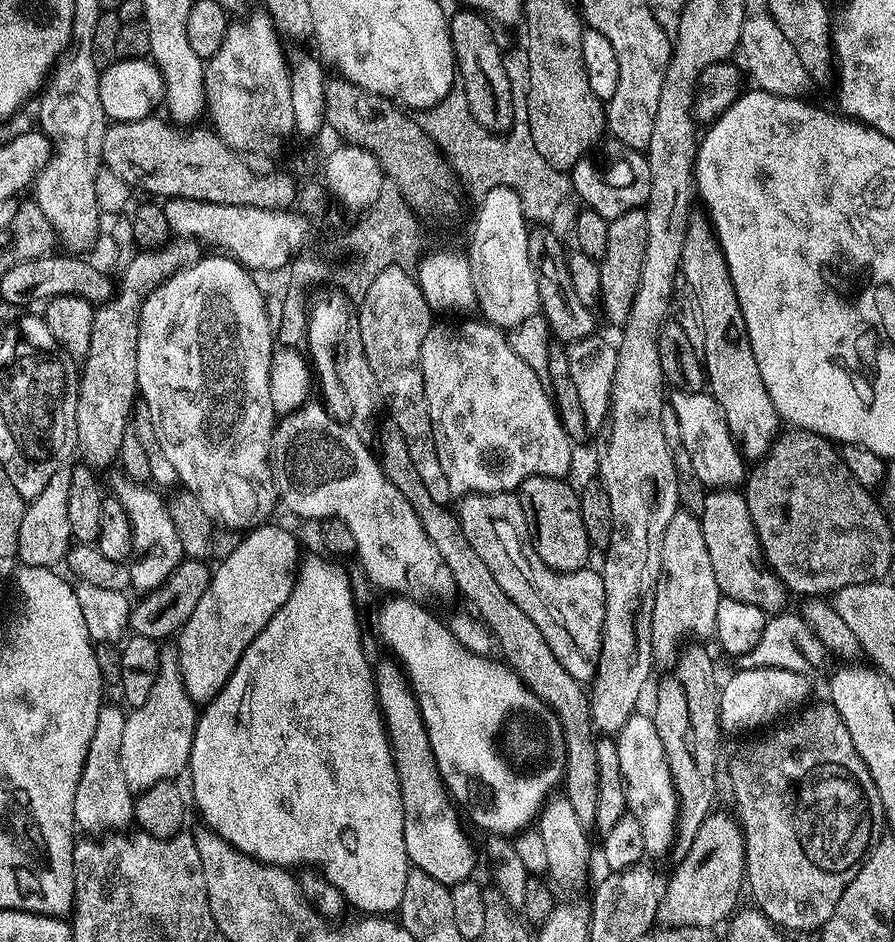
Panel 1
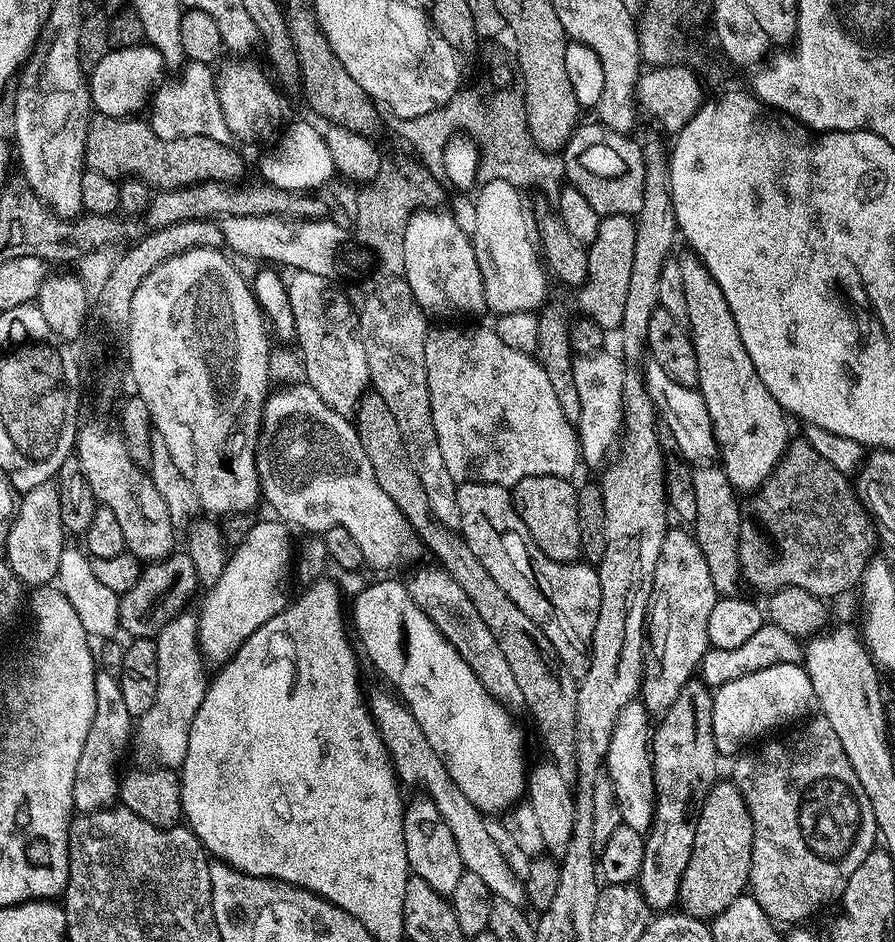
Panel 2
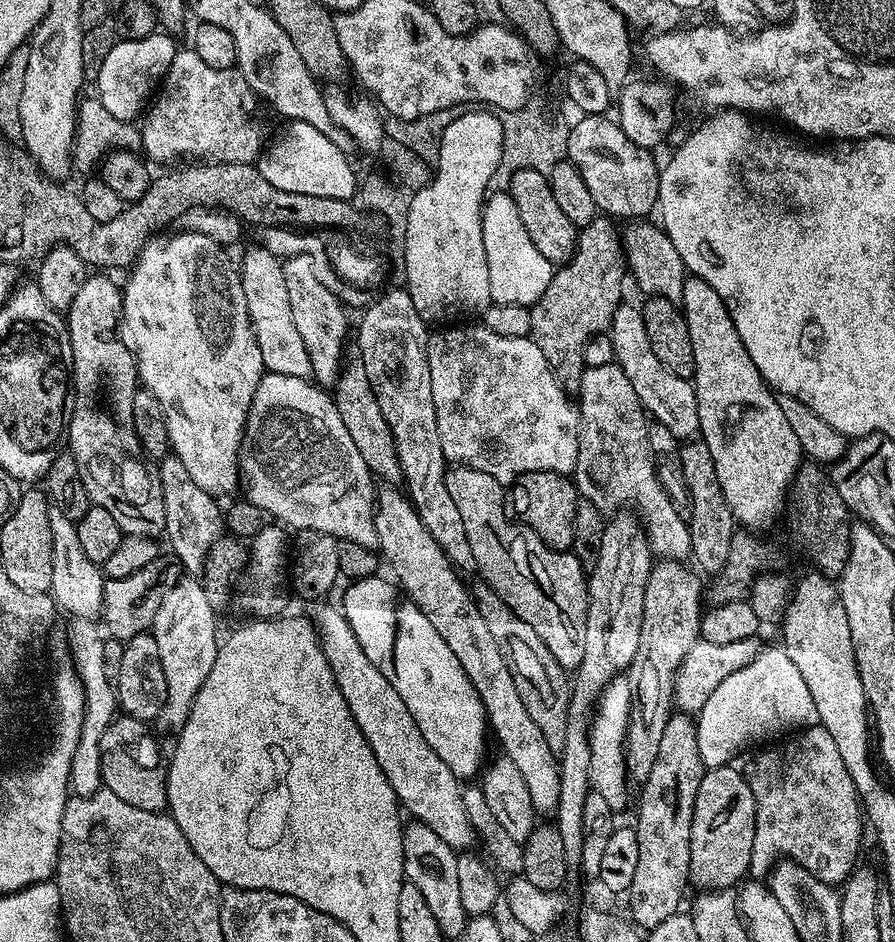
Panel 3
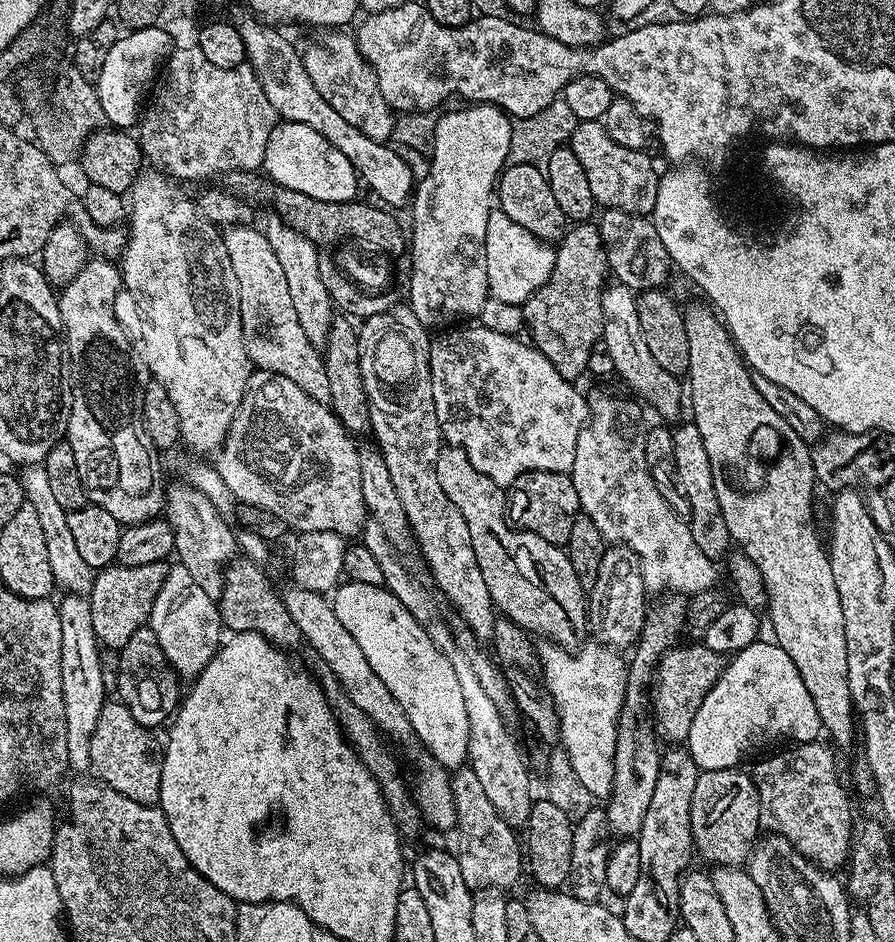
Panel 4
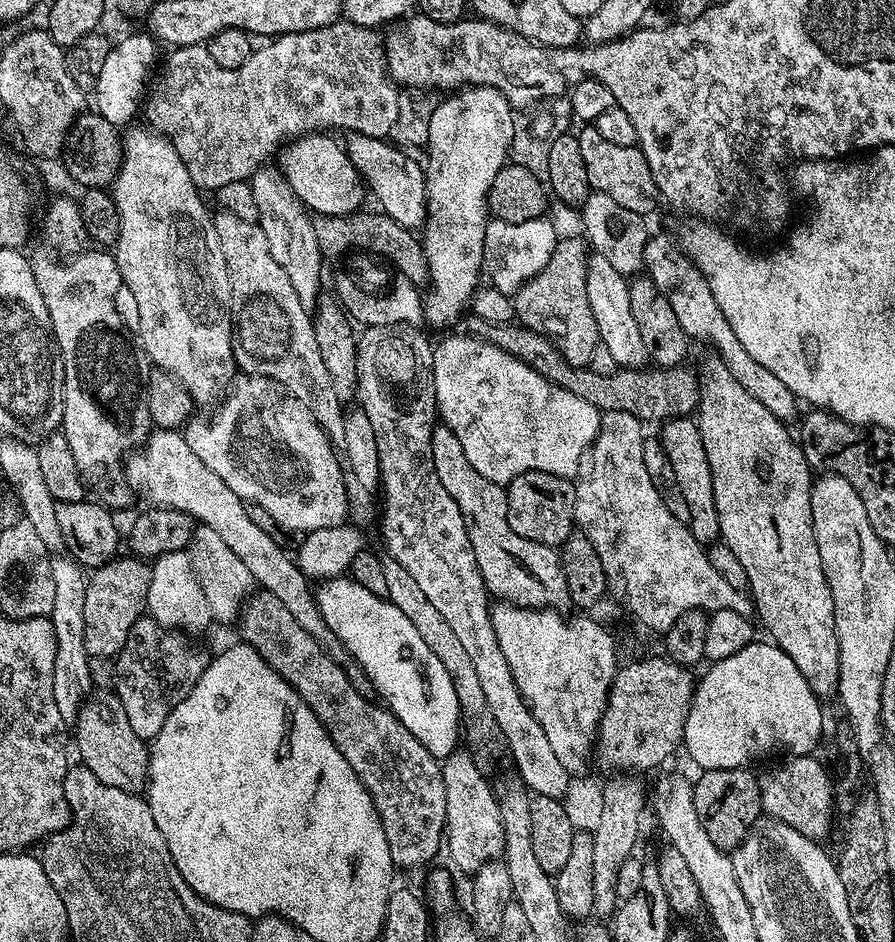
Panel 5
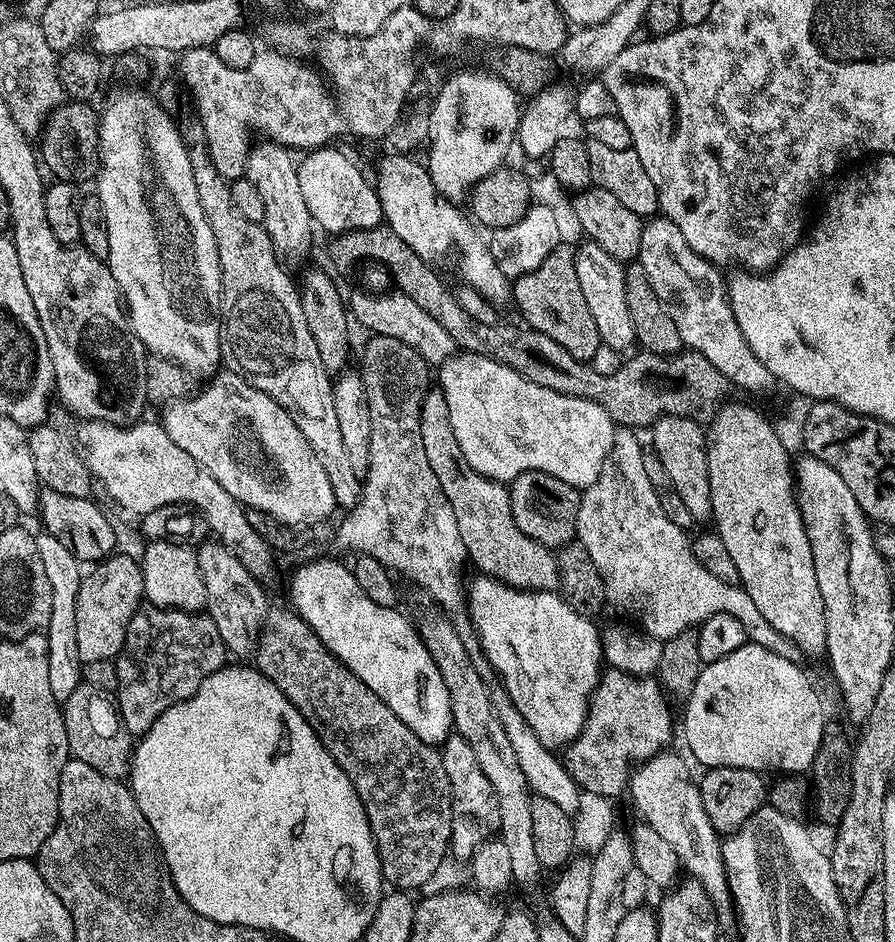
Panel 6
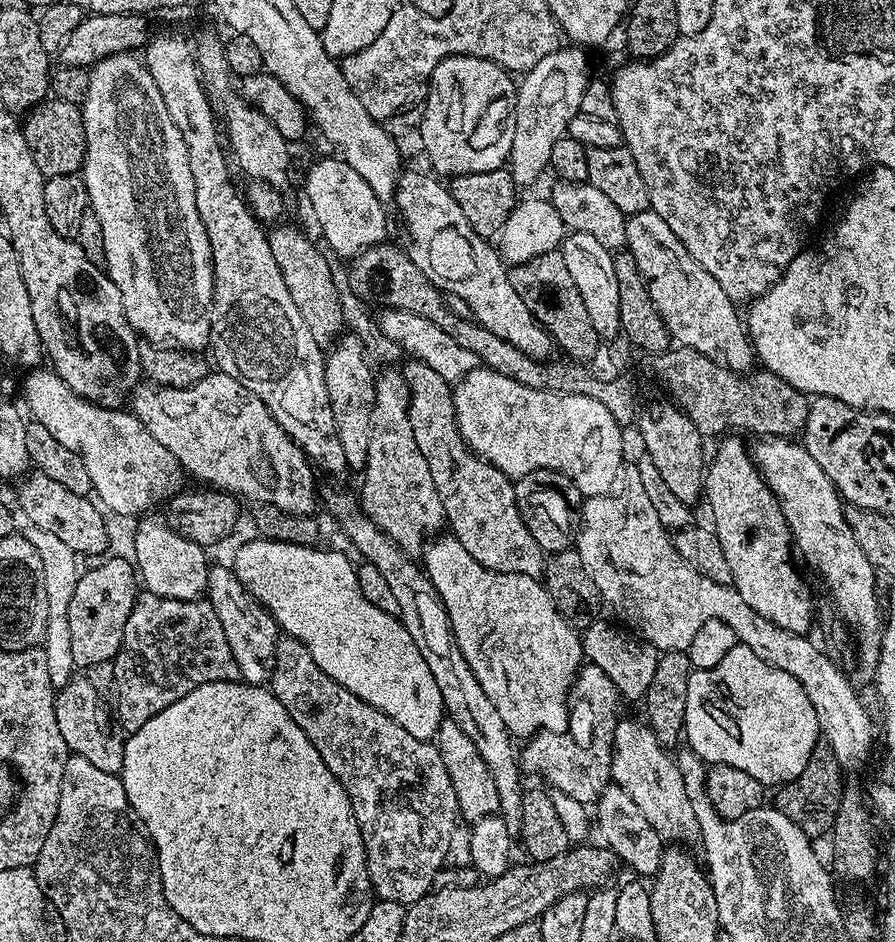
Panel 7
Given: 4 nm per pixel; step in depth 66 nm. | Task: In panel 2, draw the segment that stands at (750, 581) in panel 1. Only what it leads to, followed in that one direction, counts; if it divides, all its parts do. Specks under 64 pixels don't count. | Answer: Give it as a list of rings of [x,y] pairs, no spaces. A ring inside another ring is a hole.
[[[704,462],[692,473],[692,489],[694,498],[698,498],[698,514],[694,525],[694,535],[698,546],[702,550],[702,558],[706,558],[706,567],[710,570],[710,582],[714,582],[717,593],[721,597],[731,596],[737,591],[736,588],[742,584],[742,573],[738,562],[738,542],[740,541],[740,517],[742,515],[742,504],[739,504],[738,493],[729,484],[724,469],[716,462]]]

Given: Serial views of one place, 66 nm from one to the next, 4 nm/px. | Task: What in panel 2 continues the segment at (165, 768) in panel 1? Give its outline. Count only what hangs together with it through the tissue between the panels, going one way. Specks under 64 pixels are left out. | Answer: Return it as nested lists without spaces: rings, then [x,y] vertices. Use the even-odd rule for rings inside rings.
[[[184,611],[173,614],[154,637],[158,654],[158,690],[154,694],[154,706],[134,724],[134,744],[140,747],[141,754],[152,756],[153,765],[173,770],[179,769],[186,758],[190,726],[194,714],[198,714],[198,706],[202,706],[206,687],[206,661],[200,652],[197,613]]]

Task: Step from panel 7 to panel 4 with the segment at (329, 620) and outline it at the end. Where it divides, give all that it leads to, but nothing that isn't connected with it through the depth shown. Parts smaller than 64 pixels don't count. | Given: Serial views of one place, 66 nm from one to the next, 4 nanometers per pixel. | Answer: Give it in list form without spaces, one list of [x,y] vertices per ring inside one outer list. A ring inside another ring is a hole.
[[[344,582],[335,589],[331,597],[334,614],[338,614],[338,622],[350,630],[354,642],[366,654],[366,662],[374,666],[374,674],[386,682],[390,694],[398,698],[398,706],[406,710],[406,718],[410,718],[410,726],[424,749],[435,758],[443,768],[455,770],[468,759],[468,719],[466,718],[466,702],[462,702],[462,690],[458,686],[458,677],[454,674],[454,666],[450,666],[447,658],[430,642],[426,630],[414,622],[414,614],[394,598],[383,586],[366,586],[362,582]]]

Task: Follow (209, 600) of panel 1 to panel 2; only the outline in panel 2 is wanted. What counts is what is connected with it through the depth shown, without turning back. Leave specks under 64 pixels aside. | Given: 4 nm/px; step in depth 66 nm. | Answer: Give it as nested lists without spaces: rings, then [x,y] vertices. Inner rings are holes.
[[[278,518],[272,520],[259,519],[246,538],[233,547],[228,562],[219,575],[218,582],[205,593],[206,598],[198,608],[199,646],[201,655],[211,665],[219,666],[225,663],[241,648],[242,642],[261,628],[270,618],[277,616],[290,602],[286,592],[287,578],[290,578],[290,567],[294,560],[294,544],[290,536],[291,527]]]

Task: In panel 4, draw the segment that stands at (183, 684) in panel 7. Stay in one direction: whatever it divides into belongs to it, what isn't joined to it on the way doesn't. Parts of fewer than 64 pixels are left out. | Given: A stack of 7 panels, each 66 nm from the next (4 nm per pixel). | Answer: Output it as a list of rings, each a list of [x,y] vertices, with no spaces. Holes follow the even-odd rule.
[[[147,626],[134,630],[134,634],[130,634],[130,642],[119,649],[119,654],[121,661],[116,688],[119,699],[143,728],[156,730],[164,719],[167,721],[175,713],[182,699],[181,677],[170,667],[162,646],[158,646],[152,629]]]

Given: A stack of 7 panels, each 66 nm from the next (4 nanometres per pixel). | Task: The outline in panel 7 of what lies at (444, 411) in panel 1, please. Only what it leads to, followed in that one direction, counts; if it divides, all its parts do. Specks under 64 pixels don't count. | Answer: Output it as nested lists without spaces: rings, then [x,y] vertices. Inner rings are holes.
[[[483,366],[470,370],[461,380],[455,381],[452,397],[458,430],[468,443],[468,449],[510,478],[519,478],[543,468],[554,470],[570,478],[584,498],[606,496],[617,487],[616,475],[624,460],[624,436],[620,433],[623,432],[622,425],[606,406],[602,406],[602,402],[585,396],[568,396],[565,392],[531,388]]]

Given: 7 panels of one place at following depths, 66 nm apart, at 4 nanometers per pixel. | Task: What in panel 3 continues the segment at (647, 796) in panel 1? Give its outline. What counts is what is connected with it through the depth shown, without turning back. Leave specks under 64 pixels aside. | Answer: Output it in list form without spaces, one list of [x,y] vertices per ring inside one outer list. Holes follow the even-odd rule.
[[[617,678],[600,693],[590,720],[588,741],[590,742],[590,774],[588,783],[591,791],[606,801],[614,814],[628,804],[628,767],[624,764],[624,733],[628,730],[629,713],[632,711],[632,688],[627,679]]]

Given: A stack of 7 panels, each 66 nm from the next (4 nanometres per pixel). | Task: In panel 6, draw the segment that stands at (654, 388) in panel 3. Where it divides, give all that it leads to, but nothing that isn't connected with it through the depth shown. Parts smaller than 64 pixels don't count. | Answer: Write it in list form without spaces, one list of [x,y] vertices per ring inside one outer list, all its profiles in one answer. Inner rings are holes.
[[[585,239],[583,243],[575,245],[578,286],[582,286],[586,307],[594,317],[594,326],[598,326],[600,343],[623,353],[628,347],[636,344],[634,322],[630,322],[630,310],[626,306],[625,265],[606,254],[606,250],[602,250],[602,246],[592,240]]]

